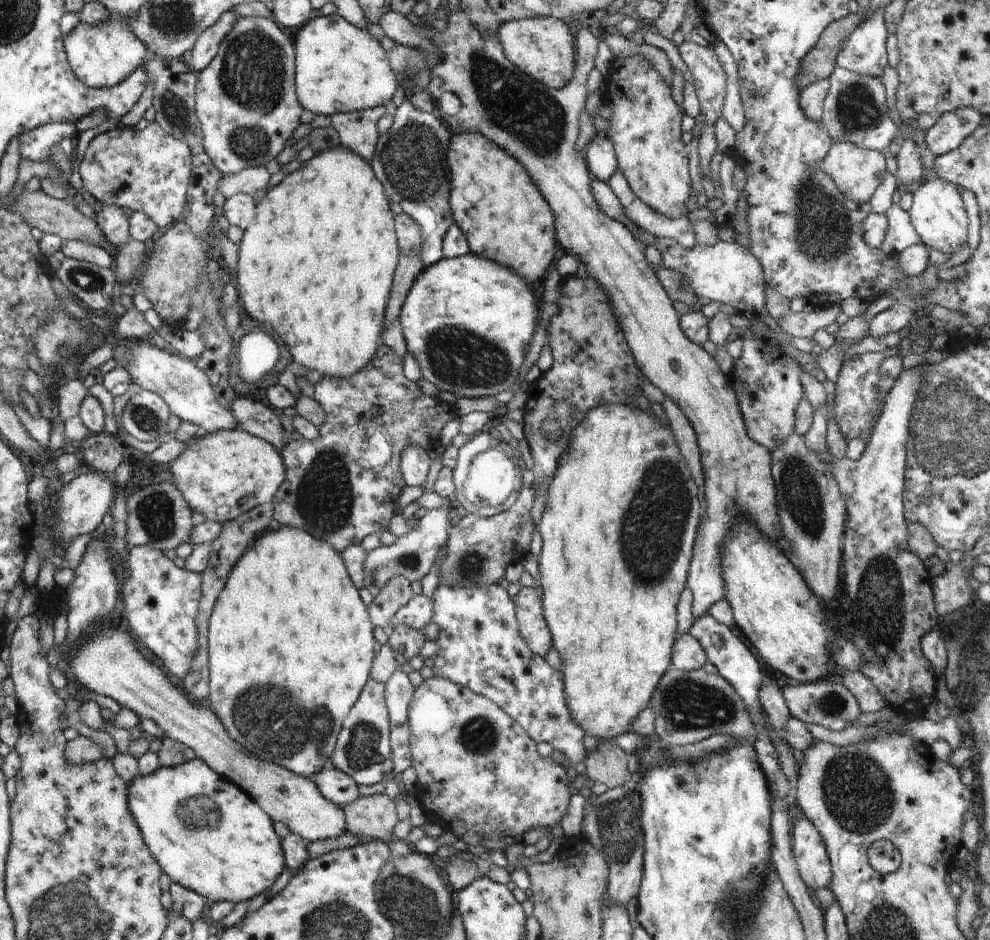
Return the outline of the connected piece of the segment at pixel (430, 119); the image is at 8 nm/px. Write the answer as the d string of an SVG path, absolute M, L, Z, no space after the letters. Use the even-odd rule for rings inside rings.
M406 100L396 109L392 126L379 134L369 162L389 202L400 204L403 212L421 228L425 238L421 254L424 267L445 257L444 235L455 222L449 203L451 170L446 160L452 137L447 125L437 115L422 112Z

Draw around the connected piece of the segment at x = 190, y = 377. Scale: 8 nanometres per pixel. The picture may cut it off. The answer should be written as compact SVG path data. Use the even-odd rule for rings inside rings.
M141 339L125 340L122 345L129 347L132 352L128 372L133 382L139 384L144 390L158 394L169 406L170 412L178 416L181 421L197 424L208 433L239 428L238 419L233 411L218 402L206 373L202 372L190 358L170 354L159 349L152 342L146 343Z

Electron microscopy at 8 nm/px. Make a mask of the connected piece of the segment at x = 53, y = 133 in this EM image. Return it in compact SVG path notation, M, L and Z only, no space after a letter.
M69 122L48 123L18 135L21 158L32 162L46 162L50 147L63 138L76 139L76 125Z

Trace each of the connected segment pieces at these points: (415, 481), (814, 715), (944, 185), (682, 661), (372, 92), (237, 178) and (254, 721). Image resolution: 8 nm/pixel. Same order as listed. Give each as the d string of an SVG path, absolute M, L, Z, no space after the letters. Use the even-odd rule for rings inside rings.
M406 445L401 452L401 473L405 483L411 487L422 487L430 470L428 451L420 445Z
M826 679L813 683L786 683L781 688L784 700L789 708L790 715L799 718L802 722L814 723L833 731L841 731L848 725L853 725L861 710L856 697L841 683Z
M940 178L924 180L920 188L914 192L909 210L912 226L916 229L921 242L929 250L944 252L947 259L951 258L967 239L969 220L960 195L957 185L950 181Z
M678 633L673 642L672 665L678 670L693 671L706 662L707 656L700 643L688 633Z
M338 14L317 16L302 25L295 40L295 78L302 108L324 116L384 105L398 86L380 43Z
M264 165L250 167L233 175L221 175L219 191L225 198L238 193L249 194L252 198L264 196L271 174Z
M280 525L277 530L261 534L235 562L209 618L207 632L209 644L208 706L226 727L228 734L250 754L262 760L277 763L282 758L290 758L294 754L298 754L302 748L308 746L308 750L312 750L312 756L308 756L308 766L302 766L302 772L300 772L302 776L309 778L320 769L334 767L331 754L337 743L341 722L358 700L363 686L371 676L370 669L373 658L376 656L374 654L374 648L376 648L374 626L371 623L367 606L360 599L358 591L358 587L354 586L351 581L341 552L330 546L329 542L314 538L314 535L296 527ZM264 670L266 670L266 686L270 686L272 696L264 696ZM318 710L322 710L324 716L308 716L310 712L318 712Z

